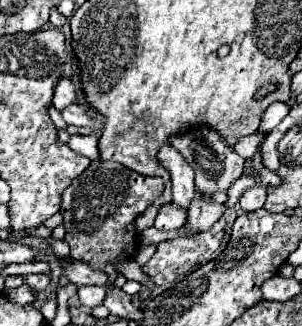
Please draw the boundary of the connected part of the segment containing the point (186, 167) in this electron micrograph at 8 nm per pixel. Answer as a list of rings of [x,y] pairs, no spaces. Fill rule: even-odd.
[[[162,146],[158,152],[158,160],[170,170],[172,174],[172,204],[178,208],[188,210],[190,202],[194,200],[194,170],[190,170],[190,164],[178,150],[172,146]]]

